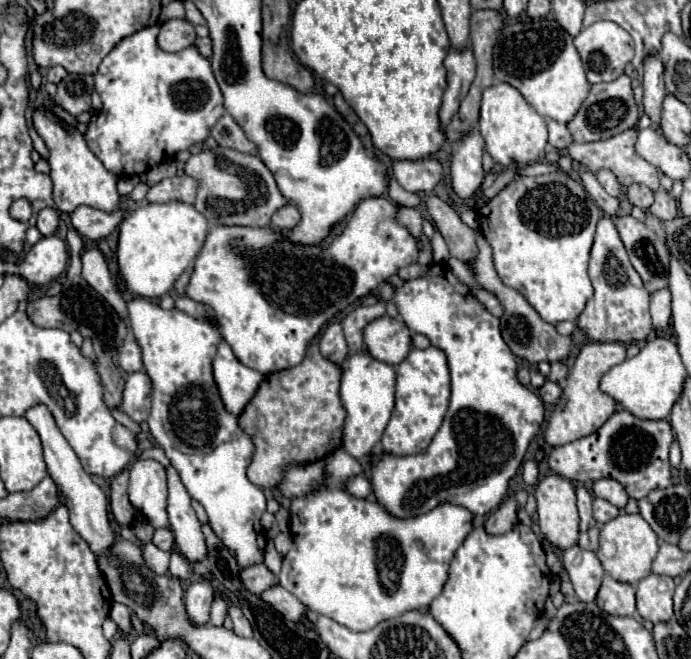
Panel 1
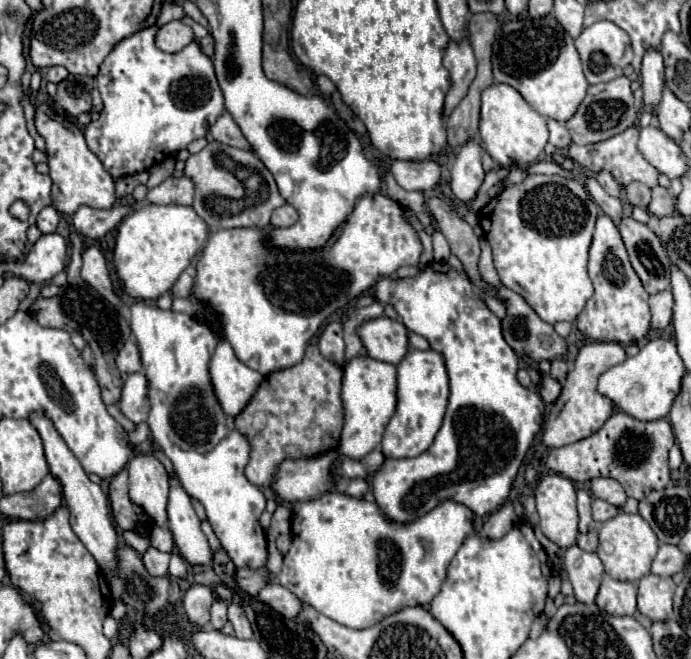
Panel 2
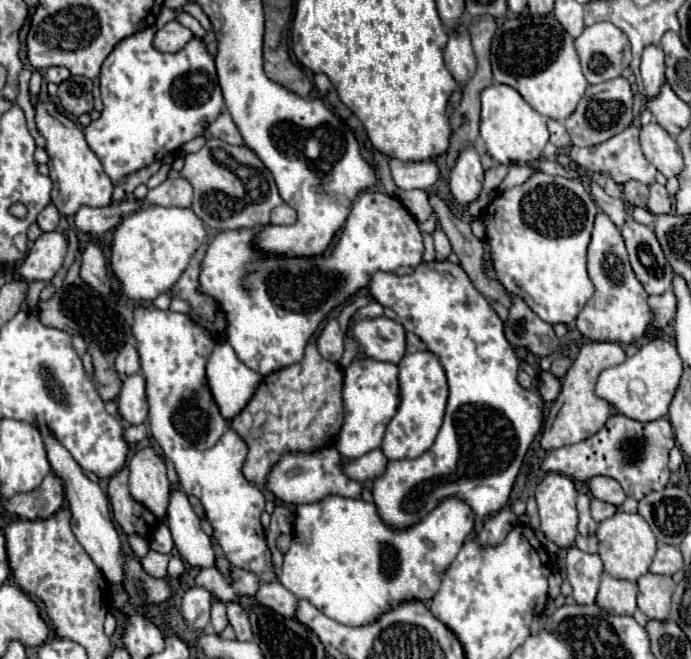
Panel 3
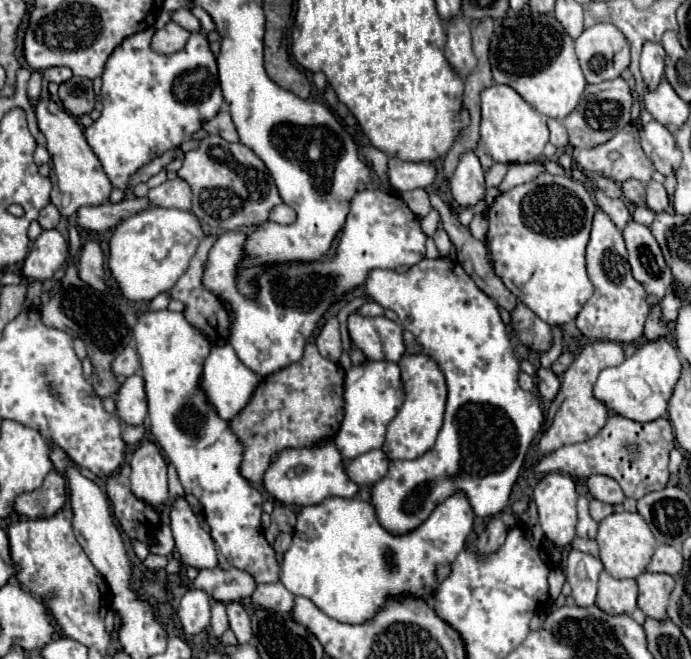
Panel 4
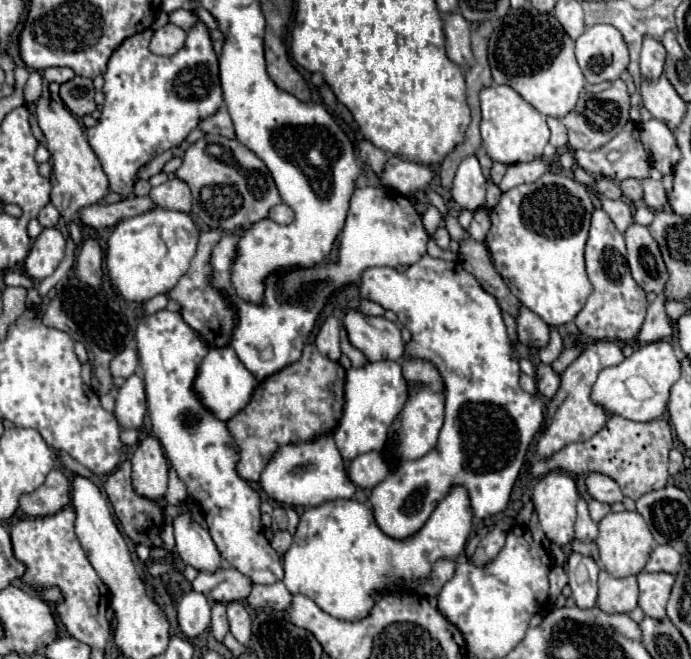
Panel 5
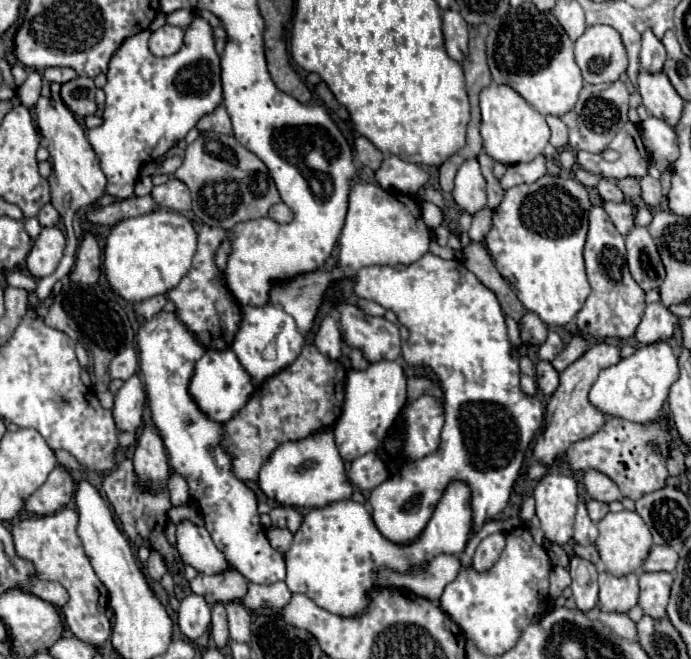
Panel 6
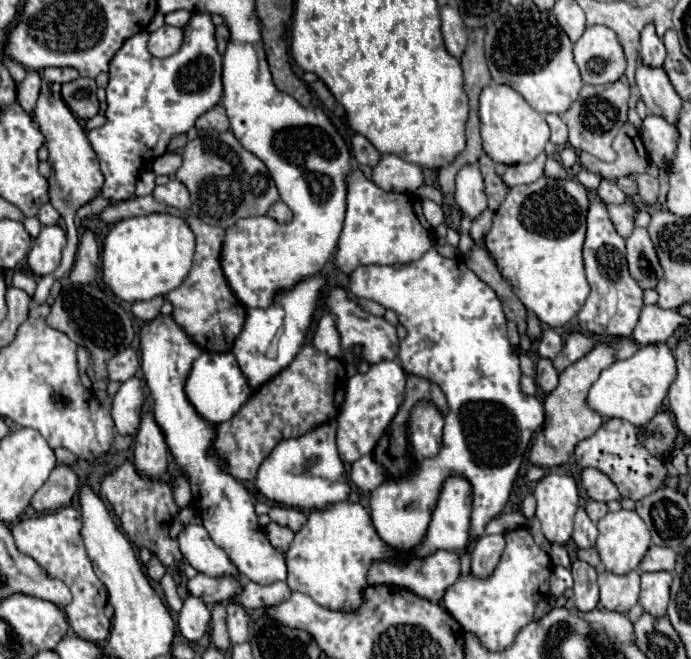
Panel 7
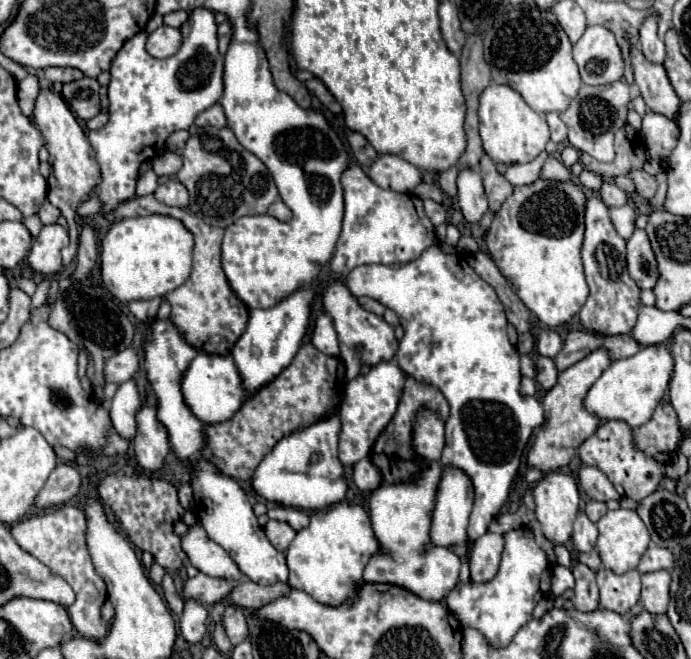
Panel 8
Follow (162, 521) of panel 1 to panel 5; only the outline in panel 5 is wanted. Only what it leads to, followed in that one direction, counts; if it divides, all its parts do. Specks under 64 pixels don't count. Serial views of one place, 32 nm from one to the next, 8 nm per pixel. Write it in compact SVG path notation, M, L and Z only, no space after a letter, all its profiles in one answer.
M144 434L132 456L134 490L148 498L162 498L168 484L168 460L160 440L154 434Z

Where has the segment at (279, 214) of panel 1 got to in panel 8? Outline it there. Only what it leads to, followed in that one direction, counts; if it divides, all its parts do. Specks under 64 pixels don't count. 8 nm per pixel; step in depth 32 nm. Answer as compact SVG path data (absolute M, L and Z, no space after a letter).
M276 200L276 202L272 204L272 208L268 208L268 214L274 216L274 218L278 218L278 220L282 220L282 222L286 222L286 220L292 218L290 208L288 208L282 200Z

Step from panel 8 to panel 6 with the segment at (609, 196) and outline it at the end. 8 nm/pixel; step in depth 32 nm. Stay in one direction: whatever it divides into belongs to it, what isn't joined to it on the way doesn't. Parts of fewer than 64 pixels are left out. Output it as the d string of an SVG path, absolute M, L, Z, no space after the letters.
M602 178L600 184L596 186L596 190L604 202L624 202L624 194L620 192L620 188L616 186L614 180Z

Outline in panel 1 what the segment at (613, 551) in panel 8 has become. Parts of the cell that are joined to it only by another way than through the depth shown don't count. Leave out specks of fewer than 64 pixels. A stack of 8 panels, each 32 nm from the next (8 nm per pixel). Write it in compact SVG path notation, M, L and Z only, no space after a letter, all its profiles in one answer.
M620 512L616 518L608 520L600 528L598 558L600 558L606 574L610 574L614 580L636 584L638 580L646 578L650 574L650 566L652 566L656 552L658 552L658 538L656 538L654 530L650 528L650 524L640 514Z

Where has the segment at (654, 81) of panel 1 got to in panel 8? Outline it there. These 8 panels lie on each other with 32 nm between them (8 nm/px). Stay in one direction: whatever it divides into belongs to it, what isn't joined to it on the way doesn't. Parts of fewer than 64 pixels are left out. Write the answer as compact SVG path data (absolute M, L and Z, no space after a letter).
M654 10L646 16L646 20L640 26L640 48L644 52L644 56L652 62L662 62L664 60L664 40L658 38L658 22L660 22L660 14Z

